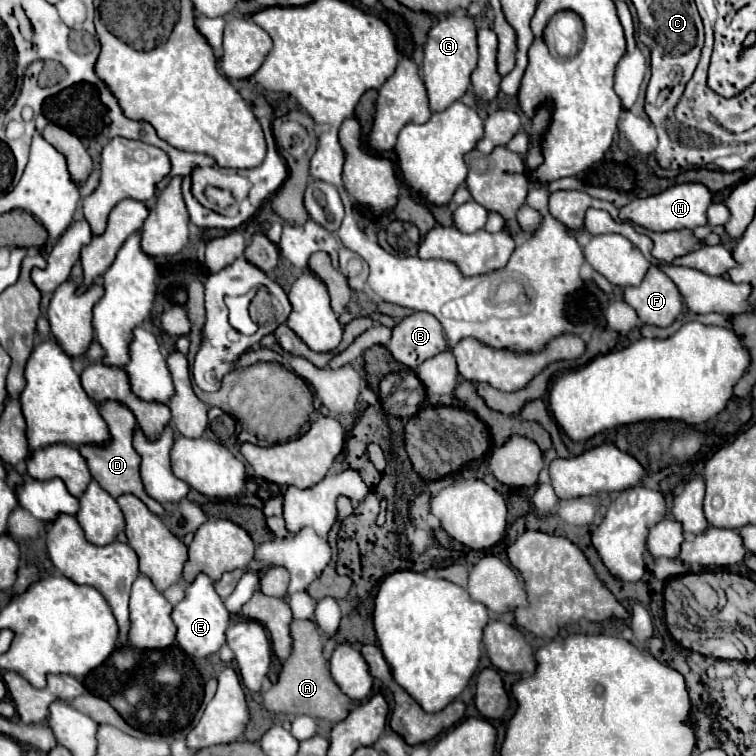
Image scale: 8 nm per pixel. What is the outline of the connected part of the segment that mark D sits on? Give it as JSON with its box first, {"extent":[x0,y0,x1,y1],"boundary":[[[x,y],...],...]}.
{"extent":[80,401,164,515],"boundary":[[[106,401],[100,405],[100,413],[110,429],[110,435],[112,435],[112,441],[104,447],[98,447],[98,445],[84,445],[80,447],[80,455],[86,459],[88,463],[88,469],[92,473],[92,477],[98,481],[98,485],[108,491],[114,499],[118,499],[120,495],[126,495],[126,493],[132,493],[136,495],[154,515],[162,515],[164,513],[164,507],[160,503],[156,503],[152,497],[146,495],[144,487],[142,487],[142,479],[140,479],[140,473],[138,473],[138,465],[140,465],[140,457],[138,453],[134,451],[132,447],[132,437],[134,437],[134,429],[136,429],[136,419],[132,415],[132,411],[128,411],[124,405],[116,403],[116,401]]]}

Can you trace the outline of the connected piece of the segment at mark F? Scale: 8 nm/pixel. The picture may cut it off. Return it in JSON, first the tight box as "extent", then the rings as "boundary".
{"extent":[624,265,682,327],"boundary":[[[654,265],[638,287],[624,287],[624,301],[636,309],[644,325],[668,327],[682,313],[680,291],[674,281]]]}

